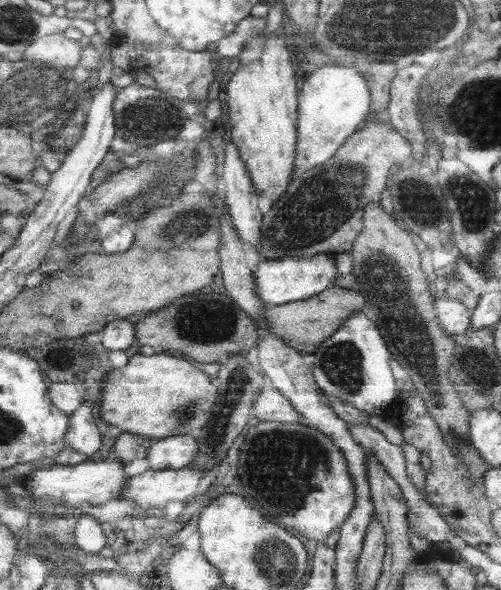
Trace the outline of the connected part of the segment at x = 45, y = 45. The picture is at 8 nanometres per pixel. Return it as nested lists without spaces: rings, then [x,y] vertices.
[[[57,33],[32,42],[24,54],[24,60],[53,68],[75,68],[80,66],[85,50],[81,41],[68,38],[65,33]]]

